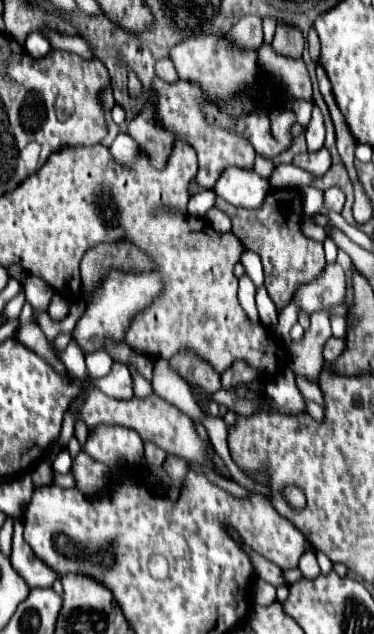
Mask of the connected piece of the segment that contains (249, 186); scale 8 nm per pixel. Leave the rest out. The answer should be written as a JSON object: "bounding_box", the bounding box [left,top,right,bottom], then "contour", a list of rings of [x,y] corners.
{"bounding_box":[213,167,271,209],"contour":[[[233,167],[221,173],[213,191],[237,207],[257,209],[263,203],[265,195],[271,191],[271,185],[253,169]]]}

